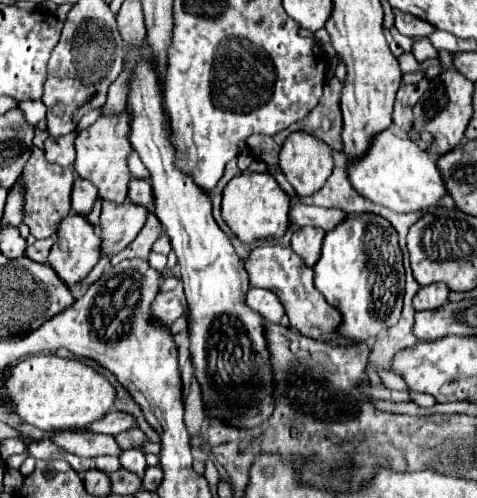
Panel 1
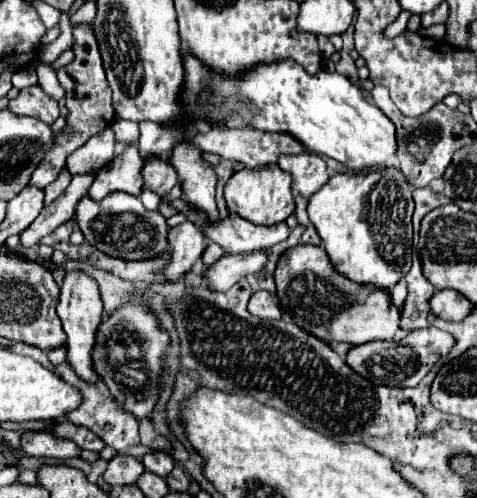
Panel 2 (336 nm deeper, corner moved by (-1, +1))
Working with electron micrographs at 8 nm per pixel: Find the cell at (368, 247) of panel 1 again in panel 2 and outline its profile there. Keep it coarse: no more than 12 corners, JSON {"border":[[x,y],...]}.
{"border":[[396,168],[334,174],[308,216],[334,268],[392,290],[412,264]]}

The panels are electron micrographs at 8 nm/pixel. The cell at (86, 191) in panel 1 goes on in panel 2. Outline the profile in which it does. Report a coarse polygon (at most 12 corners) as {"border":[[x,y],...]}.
{"border":[[84,196],[76,222],[108,256],[168,250],[166,218],[140,198]]}

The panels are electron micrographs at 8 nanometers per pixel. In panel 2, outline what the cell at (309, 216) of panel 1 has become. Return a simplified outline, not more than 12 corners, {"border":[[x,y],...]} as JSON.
{"border":[[182,198],[170,206],[228,254],[264,250],[286,240],[284,222],[256,226],[240,216],[206,224]]}

